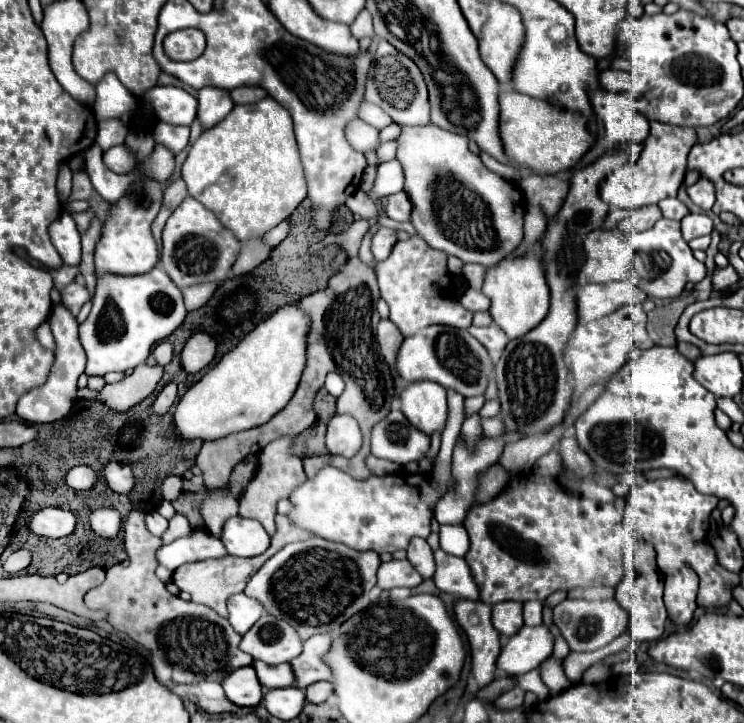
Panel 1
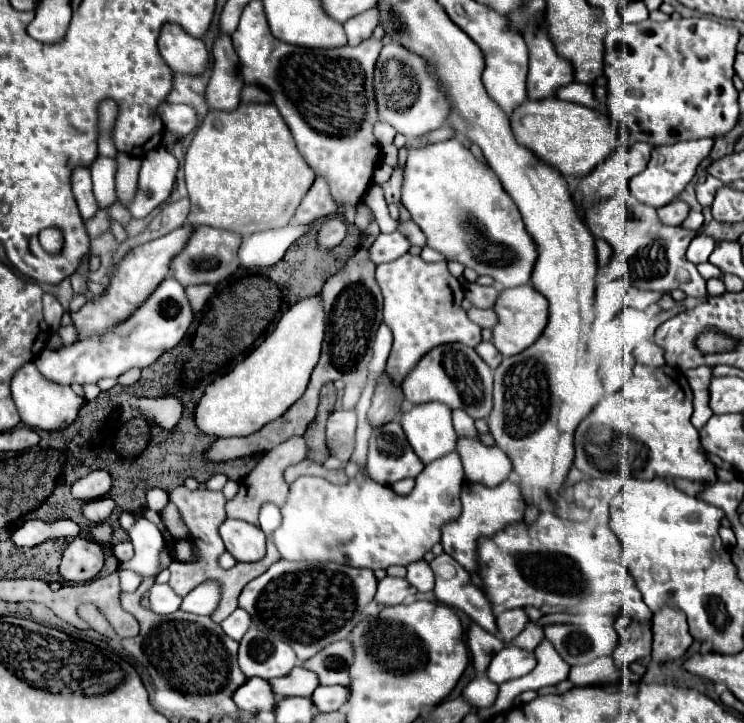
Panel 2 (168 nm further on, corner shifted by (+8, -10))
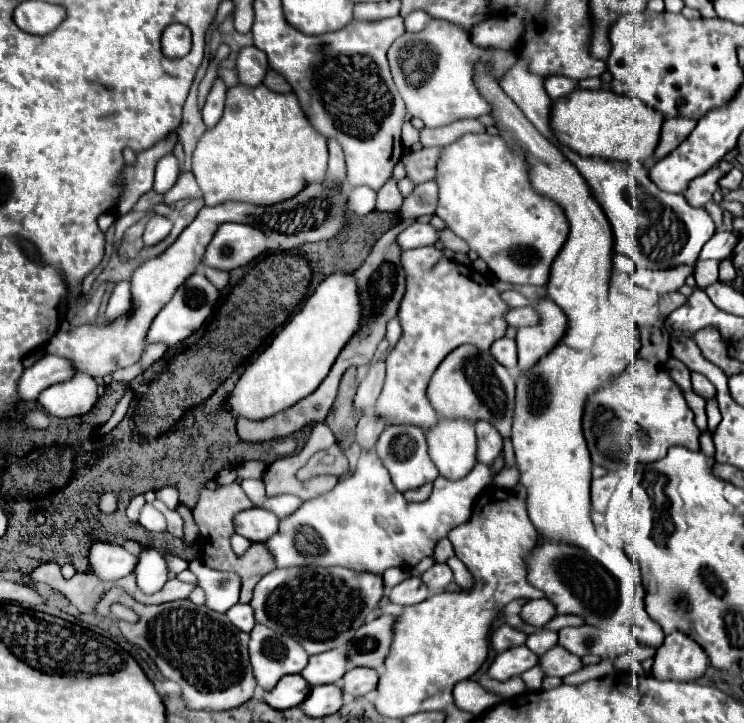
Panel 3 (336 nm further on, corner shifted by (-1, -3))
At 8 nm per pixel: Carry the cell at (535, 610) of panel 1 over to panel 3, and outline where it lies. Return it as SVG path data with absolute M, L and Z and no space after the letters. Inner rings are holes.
M539 630L535 634L529 634L527 642L525 642L525 646L531 648L531 652L535 652L537 656L545 654L555 644L557 644L557 634L555 632L547 632L547 630Z

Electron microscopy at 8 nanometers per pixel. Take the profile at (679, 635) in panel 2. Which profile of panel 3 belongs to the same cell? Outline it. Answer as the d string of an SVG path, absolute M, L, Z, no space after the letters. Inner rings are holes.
M673 632L671 636L665 636L663 644L657 648L653 676L657 680L691 682L705 674L707 664L707 654L695 644L695 640L685 632Z

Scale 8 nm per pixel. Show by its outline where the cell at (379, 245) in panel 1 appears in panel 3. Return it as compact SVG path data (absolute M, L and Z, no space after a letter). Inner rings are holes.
M411 224L407 226L399 236L397 236L397 244L401 250L409 250L409 248L419 248L419 246L429 246L437 242L437 230L431 224Z

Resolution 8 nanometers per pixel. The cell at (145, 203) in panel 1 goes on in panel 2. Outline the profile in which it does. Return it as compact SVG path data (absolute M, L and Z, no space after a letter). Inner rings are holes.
M192 225L180 227L160 239L134 247L118 265L118 273L112 277L106 293L102 297L98 297L96 301L86 303L78 313L72 313L72 325L78 331L78 339L82 341L88 337L102 337L112 327L124 323L164 281L164 277L170 271L170 263L172 263L174 255L178 255L188 245L192 231L194 231Z

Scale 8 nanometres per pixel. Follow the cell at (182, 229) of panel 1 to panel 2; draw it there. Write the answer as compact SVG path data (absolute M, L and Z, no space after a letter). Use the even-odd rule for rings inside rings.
M196 227L190 243L184 251L178 253L172 261L172 275L184 287L188 285L202 285L202 283L220 283L222 279L230 277L238 269L238 247L242 243L242 235L232 233L228 229L216 227Z

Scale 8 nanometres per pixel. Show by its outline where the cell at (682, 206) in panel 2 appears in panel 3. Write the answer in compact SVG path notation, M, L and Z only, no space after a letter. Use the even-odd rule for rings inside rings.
M711 168L709 172L705 172L703 176L695 178L691 182L691 186L687 188L687 192L683 194L685 200L693 206L693 208L701 208L707 204L707 200L713 200L713 192L717 190L717 180L721 178L719 168Z

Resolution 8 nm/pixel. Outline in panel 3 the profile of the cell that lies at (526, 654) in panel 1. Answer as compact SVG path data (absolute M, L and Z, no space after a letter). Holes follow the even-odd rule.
M515 646L497 654L497 658L489 668L489 676L495 680L509 680L511 676L521 676L537 662L539 658L527 646Z

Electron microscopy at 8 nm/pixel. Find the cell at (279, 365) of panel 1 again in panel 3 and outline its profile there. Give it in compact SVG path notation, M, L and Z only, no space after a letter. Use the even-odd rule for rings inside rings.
M331 274L305 300L305 306L273 338L255 362L251 362L227 398L227 408L235 418L263 420L283 412L317 390L327 376L345 342L359 328L361 302L351 274Z

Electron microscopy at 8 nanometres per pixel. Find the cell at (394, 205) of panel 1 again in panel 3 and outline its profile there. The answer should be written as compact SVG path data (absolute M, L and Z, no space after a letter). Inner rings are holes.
M449 228L439 230L439 242L441 242L443 248L447 248L447 250L461 250L461 252L467 252L467 250L469 250L467 244L465 244L461 238L457 238Z

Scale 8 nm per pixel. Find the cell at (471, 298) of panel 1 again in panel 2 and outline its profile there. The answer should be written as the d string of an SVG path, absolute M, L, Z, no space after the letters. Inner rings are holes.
M472 307L468 311L468 315L470 315L470 319L474 323L478 323L480 327L486 327L486 329L492 329L498 323L498 315L492 309L476 309L476 307Z

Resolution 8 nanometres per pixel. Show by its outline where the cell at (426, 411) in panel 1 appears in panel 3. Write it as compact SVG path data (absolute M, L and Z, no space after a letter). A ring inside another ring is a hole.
M439 418L439 424L435 424L435 428L427 428L425 436L429 456L441 476L451 480L463 478L477 462L475 458L477 438L473 422Z

